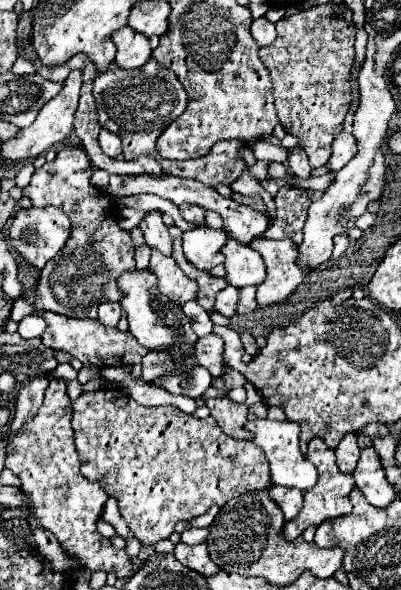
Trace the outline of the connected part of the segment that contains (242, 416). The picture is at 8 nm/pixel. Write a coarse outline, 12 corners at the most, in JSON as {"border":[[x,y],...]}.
{"border":[[248,389],[244,403],[227,397],[209,399],[211,417],[229,437],[251,439],[243,427],[247,407],[261,401],[257,389]]}

